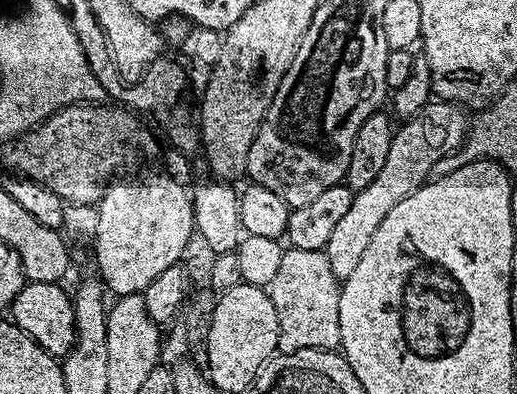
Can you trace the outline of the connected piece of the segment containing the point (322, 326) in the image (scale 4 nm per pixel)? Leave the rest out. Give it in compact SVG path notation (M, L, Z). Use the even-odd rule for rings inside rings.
M289 248L268 286L279 320L277 350L282 354L300 350L337 350L341 345L339 302L342 283L331 272L324 250Z

